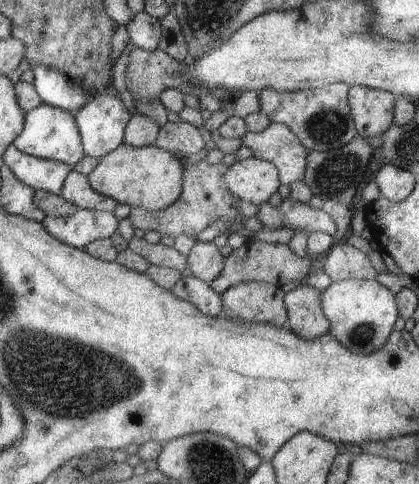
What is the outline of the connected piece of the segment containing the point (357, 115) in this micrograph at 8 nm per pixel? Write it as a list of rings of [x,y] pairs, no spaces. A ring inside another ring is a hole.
[[[352,85],[347,101],[358,135],[369,139],[390,128],[393,123],[394,97],[391,92]]]

